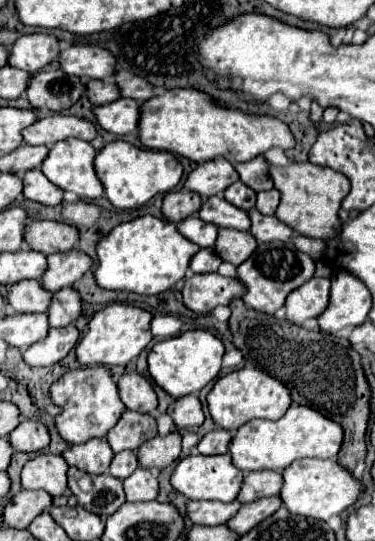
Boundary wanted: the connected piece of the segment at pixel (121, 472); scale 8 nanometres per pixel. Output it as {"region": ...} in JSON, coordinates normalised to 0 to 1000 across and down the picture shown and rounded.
{"region":[[[328,834],[301,845],[296,852],[296,878],[317,885],[339,885],[371,863],[360,834]]]}

